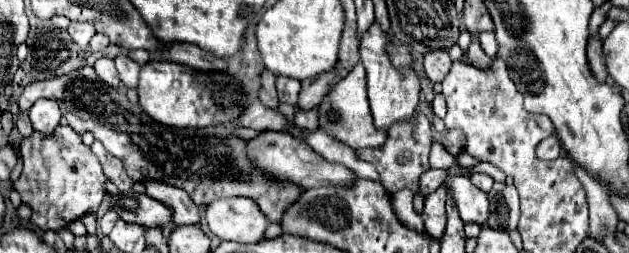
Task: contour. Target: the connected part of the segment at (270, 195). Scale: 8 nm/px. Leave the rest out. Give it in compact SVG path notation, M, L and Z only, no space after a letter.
M91 66L57 76L53 80L33 82L25 86L19 96L21 110L27 112L37 100L53 98L65 108L65 118L77 134L93 132L103 146L123 160L127 174L133 180L163 180L173 186L181 186L195 204L207 206L215 198L245 196L257 200L261 212L277 222L287 204L293 204L303 188L287 182L271 182L261 172L253 170L243 154L245 142L233 136L231 124L209 128L167 128L151 120L141 106L133 106L125 94L103 84Z

